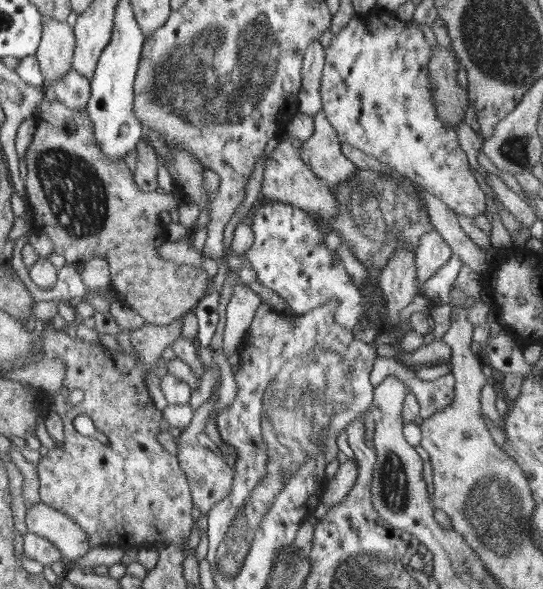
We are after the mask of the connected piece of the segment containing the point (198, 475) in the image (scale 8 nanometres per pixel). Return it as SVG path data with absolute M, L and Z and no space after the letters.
M216 385L212 395L208 398L207 403L202 403L195 410L190 426L181 432L179 438L176 438L178 443L178 464L182 468L182 472L186 474L186 480L191 488L190 498L198 504L199 515L208 514L209 511L218 505L222 499L226 499L230 495L230 486L232 485L232 468L229 468L228 462L220 452L212 452L208 448L204 448L198 442L198 434L205 432L207 418L211 414L214 405L219 399L219 386Z

